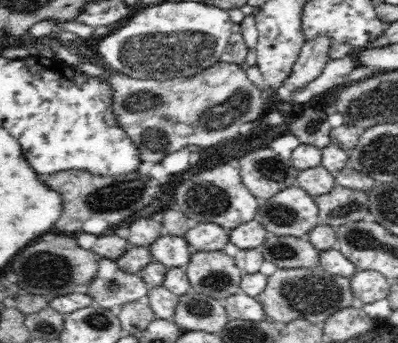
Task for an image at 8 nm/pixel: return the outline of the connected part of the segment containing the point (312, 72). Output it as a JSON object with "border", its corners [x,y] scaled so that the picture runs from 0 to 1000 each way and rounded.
{"border":[[[799,108],[766,125],[729,222],[709,239],[698,265],[681,271],[683,283],[691,277],[731,280],[734,271],[766,257],[779,236],[799,227],[824,181],[824,152],[832,131],[834,120],[824,108]]]}

